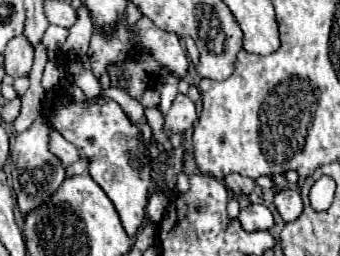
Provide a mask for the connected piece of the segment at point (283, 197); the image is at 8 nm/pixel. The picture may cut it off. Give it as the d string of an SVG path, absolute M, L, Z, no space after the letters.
M291 189L277 191L275 197L273 197L273 205L275 205L275 209L279 211L279 215L283 217L285 223L295 221L303 211L303 203L301 203L301 197L299 197L299 191L291 191Z

